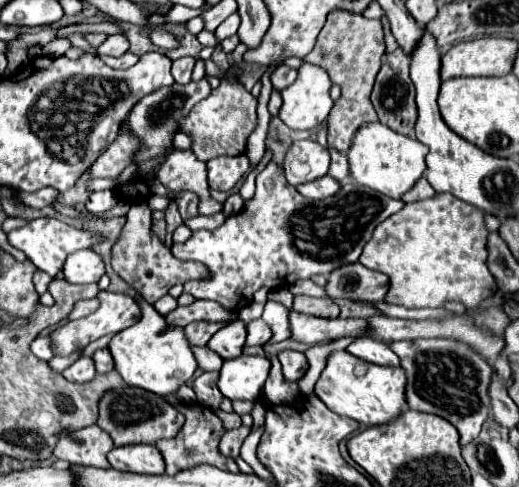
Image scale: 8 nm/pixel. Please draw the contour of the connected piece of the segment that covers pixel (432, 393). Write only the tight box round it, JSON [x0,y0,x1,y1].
[390,338,490,444]

